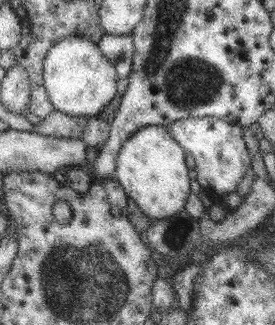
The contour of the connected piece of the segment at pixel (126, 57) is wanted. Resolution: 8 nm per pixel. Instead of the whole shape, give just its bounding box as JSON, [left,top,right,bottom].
[96,34,134,78]

